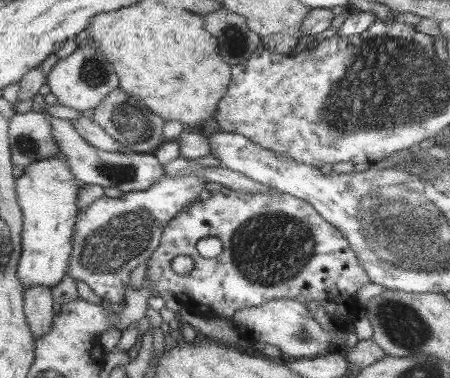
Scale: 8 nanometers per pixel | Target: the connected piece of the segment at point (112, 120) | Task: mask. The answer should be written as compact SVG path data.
M117 87L99 105L93 112L93 121L99 124L99 127L119 141L128 151L139 154L149 154L157 150L164 144L163 125L166 122L163 118L155 115L141 100L127 95L121 88Z

